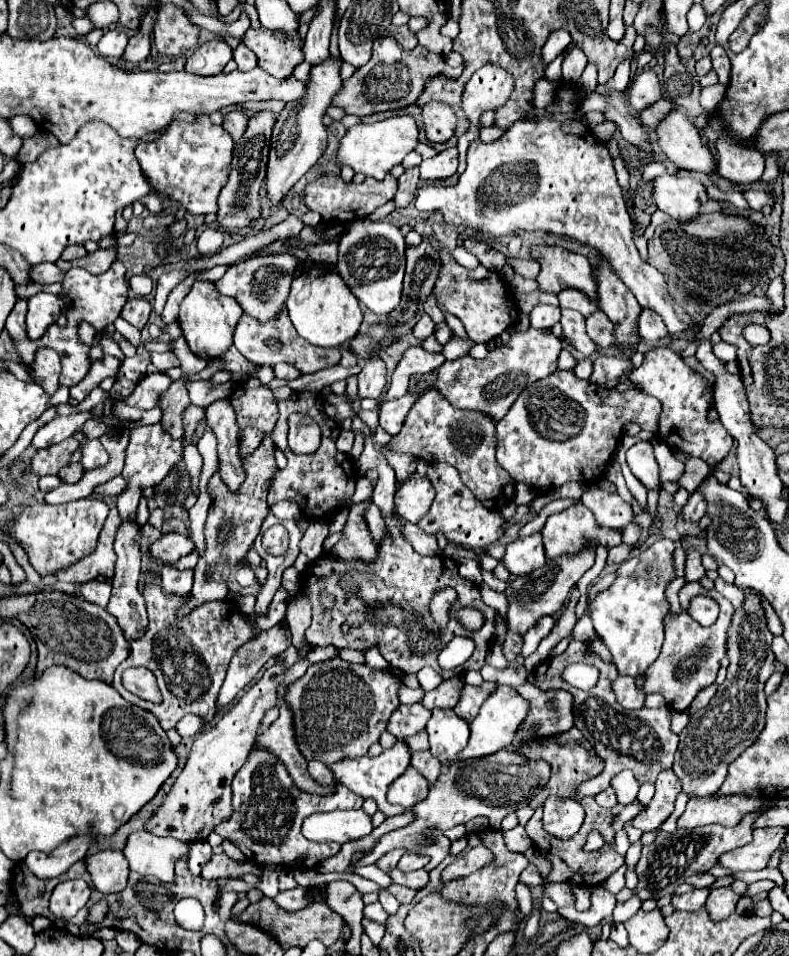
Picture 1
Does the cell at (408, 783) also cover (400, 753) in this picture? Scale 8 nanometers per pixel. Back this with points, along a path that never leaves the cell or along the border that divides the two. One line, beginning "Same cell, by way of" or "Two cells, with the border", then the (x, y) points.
Two cells, with the border (405, 810), (403, 810), (402, 806), (391, 804), (387, 800), (387, 792), (389, 786), (398, 777), (401, 777), (410, 766)

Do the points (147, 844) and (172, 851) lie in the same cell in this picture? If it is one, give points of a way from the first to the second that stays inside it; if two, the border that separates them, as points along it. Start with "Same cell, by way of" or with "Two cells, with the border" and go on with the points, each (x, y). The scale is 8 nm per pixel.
Same cell, by way of (158, 851)

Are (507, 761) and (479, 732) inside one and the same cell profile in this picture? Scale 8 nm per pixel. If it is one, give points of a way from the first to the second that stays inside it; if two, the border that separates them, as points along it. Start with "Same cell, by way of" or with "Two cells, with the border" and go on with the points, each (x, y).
Two cells, with the border (453, 762), (459, 760), (471, 760), (471, 758), (492, 756), (492, 753), (500, 752), (502, 749), (512, 749)

